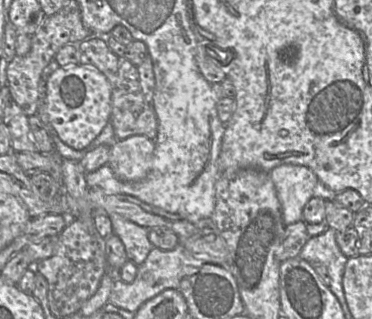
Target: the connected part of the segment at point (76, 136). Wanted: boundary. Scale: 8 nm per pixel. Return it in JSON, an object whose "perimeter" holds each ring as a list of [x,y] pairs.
{"perimeter":[[[79,64],[56,66],[44,79],[42,104],[54,133],[68,146],[83,150],[110,122],[112,88],[104,74],[96,68]]]}

